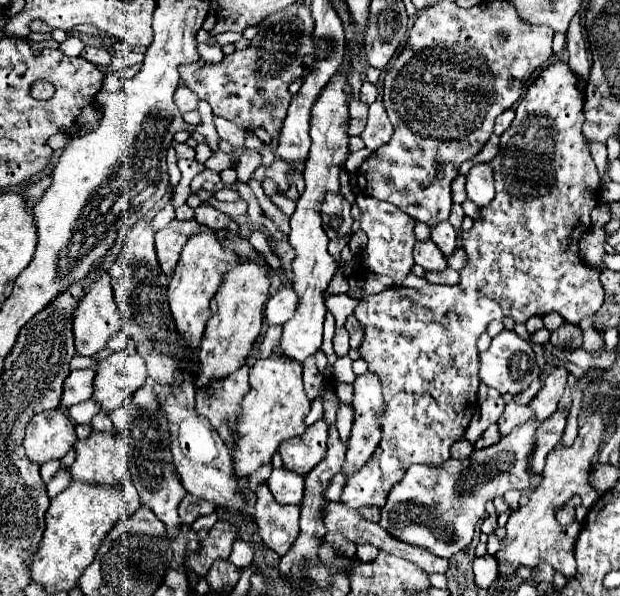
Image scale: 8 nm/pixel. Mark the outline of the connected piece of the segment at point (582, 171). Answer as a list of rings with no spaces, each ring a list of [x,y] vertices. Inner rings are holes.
[[[556,61],[552,65],[548,65],[540,77],[528,87],[524,99],[518,103],[516,107],[516,117],[512,121],[512,125],[502,133],[500,137],[500,151],[498,155],[492,159],[492,167],[494,167],[494,179],[496,179],[496,197],[492,199],[490,205],[482,207],[480,209],[480,219],[472,225],[470,231],[464,231],[460,235],[462,239],[462,249],[466,251],[466,257],[468,257],[468,265],[464,269],[460,269],[460,281],[452,287],[448,285],[428,285],[426,289],[420,289],[416,293],[422,293],[422,299],[420,295],[414,297],[412,301],[420,307],[416,307],[416,311],[408,311],[406,313],[406,307],[398,307],[398,289],[386,289],[378,295],[368,295],[368,297],[362,297],[356,305],[356,319],[362,323],[364,327],[364,341],[362,341],[362,347],[360,347],[360,353],[362,353],[362,359],[368,363],[368,371],[378,375],[380,377],[380,383],[382,383],[382,389],[384,389],[384,409],[382,413],[378,415],[378,425],[380,425],[380,431],[382,431],[382,439],[376,447],[376,451],[372,453],[372,457],[366,461],[366,465],[354,473],[352,477],[348,477],[344,489],[342,489],[342,495],[340,495],[340,503],[348,505],[348,507],[354,507],[354,509],[360,509],[360,507],[378,507],[382,509],[384,503],[386,503],[386,495],[390,493],[392,485],[396,485],[408,471],[410,465],[414,463],[424,463],[424,465],[432,465],[432,467],[438,467],[442,465],[444,461],[450,459],[450,447],[462,439],[474,411],[478,409],[478,385],[480,385],[480,379],[476,377],[476,369],[478,369],[478,349],[476,349],[476,339],[486,331],[486,327],[492,323],[492,321],[502,321],[504,317],[510,317],[514,319],[514,323],[526,323],[532,315],[546,315],[550,311],[556,311],[560,315],[564,315],[564,319],[568,323],[580,323],[584,317],[590,317],[594,315],[602,301],[604,301],[604,289],[600,289],[600,273],[604,269],[604,265],[592,265],[588,261],[584,261],[580,257],[580,239],[584,237],[584,233],[590,229],[590,211],[596,207],[598,203],[598,191],[600,191],[600,177],[598,177],[598,171],[596,171],[596,165],[590,157],[590,151],[588,151],[588,141],[584,139],[582,135],[582,123],[584,123],[584,97],[582,93],[576,89],[576,75],[568,69],[568,63],[564,61]]]

